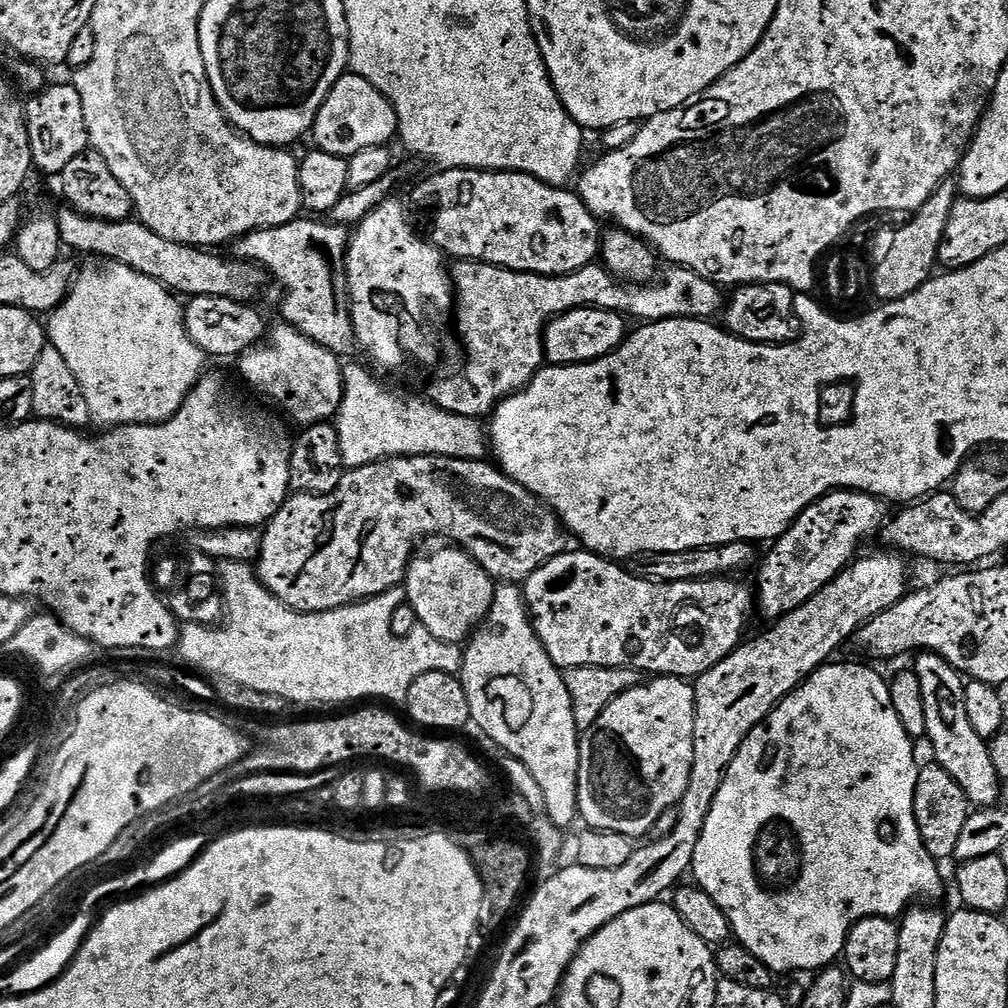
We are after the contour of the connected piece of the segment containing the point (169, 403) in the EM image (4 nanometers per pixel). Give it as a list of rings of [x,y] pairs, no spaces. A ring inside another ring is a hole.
[[[115,262],[97,264],[100,264],[97,268],[84,268],[81,272],[79,269],[78,275],[69,287],[67,296],[58,307],[52,309],[46,320],[47,339],[56,347],[58,354],[62,354],[62,358],[66,358],[66,366],[70,366],[70,370],[74,370],[74,378],[78,378],[78,386],[82,386],[82,398],[86,398],[88,414],[93,421],[101,420],[104,426],[115,426],[118,424],[159,424],[169,420],[180,409],[188,392],[196,385],[197,380],[205,371],[206,354],[189,338],[188,327],[184,325],[182,304],[179,304],[181,301],[169,289],[154,278],[146,278],[146,274],[135,272],[125,264]]]

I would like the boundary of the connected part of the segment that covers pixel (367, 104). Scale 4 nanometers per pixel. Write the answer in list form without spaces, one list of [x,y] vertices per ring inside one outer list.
[[[345,74],[330,90],[326,102],[312,124],[311,139],[316,139],[315,147],[326,154],[349,158],[358,155],[368,147],[387,145],[391,136],[397,135],[396,115],[392,104],[366,78]]]

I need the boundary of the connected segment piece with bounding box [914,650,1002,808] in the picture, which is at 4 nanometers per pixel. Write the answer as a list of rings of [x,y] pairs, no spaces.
[[[924,650],[916,658],[914,669],[921,682],[926,740],[932,743],[935,763],[944,768],[946,774],[958,782],[958,786],[962,786],[969,805],[976,808],[993,807],[1000,799],[1002,781],[998,774],[994,774],[987,743],[975,732],[974,726],[970,726],[970,717],[966,715],[965,677],[938,652]]]

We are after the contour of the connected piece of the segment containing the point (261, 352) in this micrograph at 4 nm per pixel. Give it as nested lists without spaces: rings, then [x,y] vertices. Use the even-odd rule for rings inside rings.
[[[281,322],[273,332],[271,329],[263,342],[239,357],[238,364],[245,382],[266,399],[273,400],[286,415],[293,416],[300,426],[331,421],[340,410],[344,397],[341,357],[306,338],[306,334],[287,322]]]

